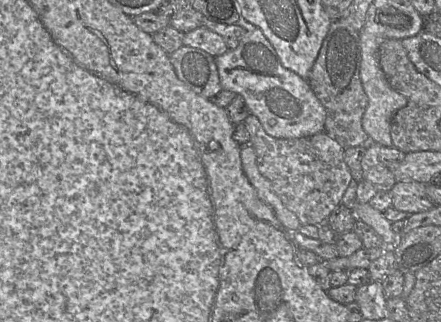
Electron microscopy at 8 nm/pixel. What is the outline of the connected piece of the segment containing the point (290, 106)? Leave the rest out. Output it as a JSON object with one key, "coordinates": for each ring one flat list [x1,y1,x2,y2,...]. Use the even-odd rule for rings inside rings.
{"coordinates":[[258,27,239,45,215,57,222,89,241,95,265,132,275,138,300,138,324,132,326,110,307,79,285,68,269,40]]}

